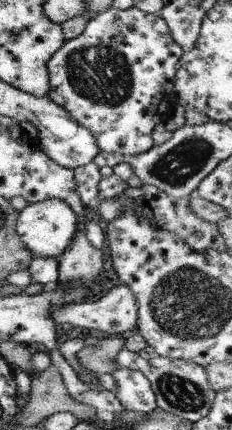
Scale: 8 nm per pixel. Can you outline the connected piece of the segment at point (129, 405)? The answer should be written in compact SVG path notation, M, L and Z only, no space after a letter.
M119 367L111 373L115 380L115 398L127 412L150 414L158 409L151 382L139 370Z

